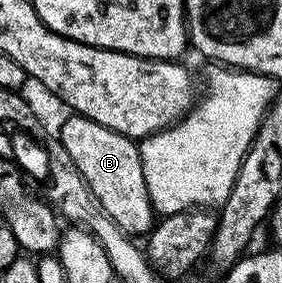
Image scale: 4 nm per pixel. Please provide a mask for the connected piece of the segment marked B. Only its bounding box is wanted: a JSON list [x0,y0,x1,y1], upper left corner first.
[57,113,157,235]

